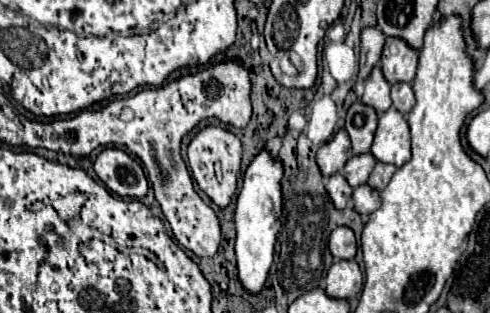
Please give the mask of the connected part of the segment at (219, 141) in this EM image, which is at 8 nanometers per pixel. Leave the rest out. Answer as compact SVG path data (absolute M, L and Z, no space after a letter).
M220 126L202 128L188 144L188 164L198 188L204 190L212 198L212 202L222 208L230 204L236 192L236 180L240 172L240 154L242 154L242 146L238 136L234 136L230 130L224 130Z

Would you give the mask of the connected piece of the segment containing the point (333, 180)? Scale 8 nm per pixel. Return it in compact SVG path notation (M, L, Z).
M334 174L326 180L326 192L334 202L336 210L344 210L348 206L348 200L352 198L352 188L346 184L346 178L342 174Z

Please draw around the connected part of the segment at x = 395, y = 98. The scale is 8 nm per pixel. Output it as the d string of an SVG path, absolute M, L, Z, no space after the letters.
M394 84L392 86L392 104L398 112L408 114L414 106L414 94L412 94L412 86L410 84Z

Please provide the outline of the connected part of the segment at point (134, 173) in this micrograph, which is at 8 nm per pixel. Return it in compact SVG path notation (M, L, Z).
M104 148L94 162L94 172L120 196L142 198L148 192L148 180L142 166L122 148Z

